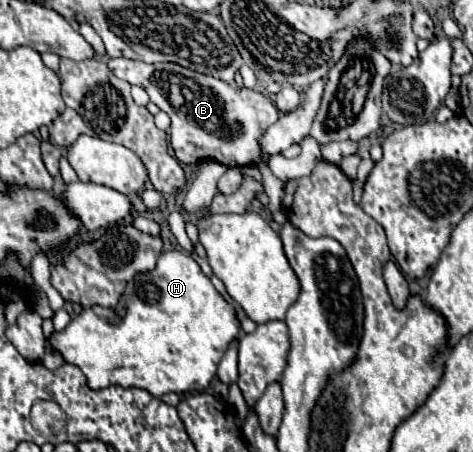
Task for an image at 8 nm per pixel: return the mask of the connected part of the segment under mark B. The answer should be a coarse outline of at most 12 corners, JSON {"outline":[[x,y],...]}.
{"outline":[[109,58],[169,114],[177,160],[255,164],[279,120],[261,92]]}

